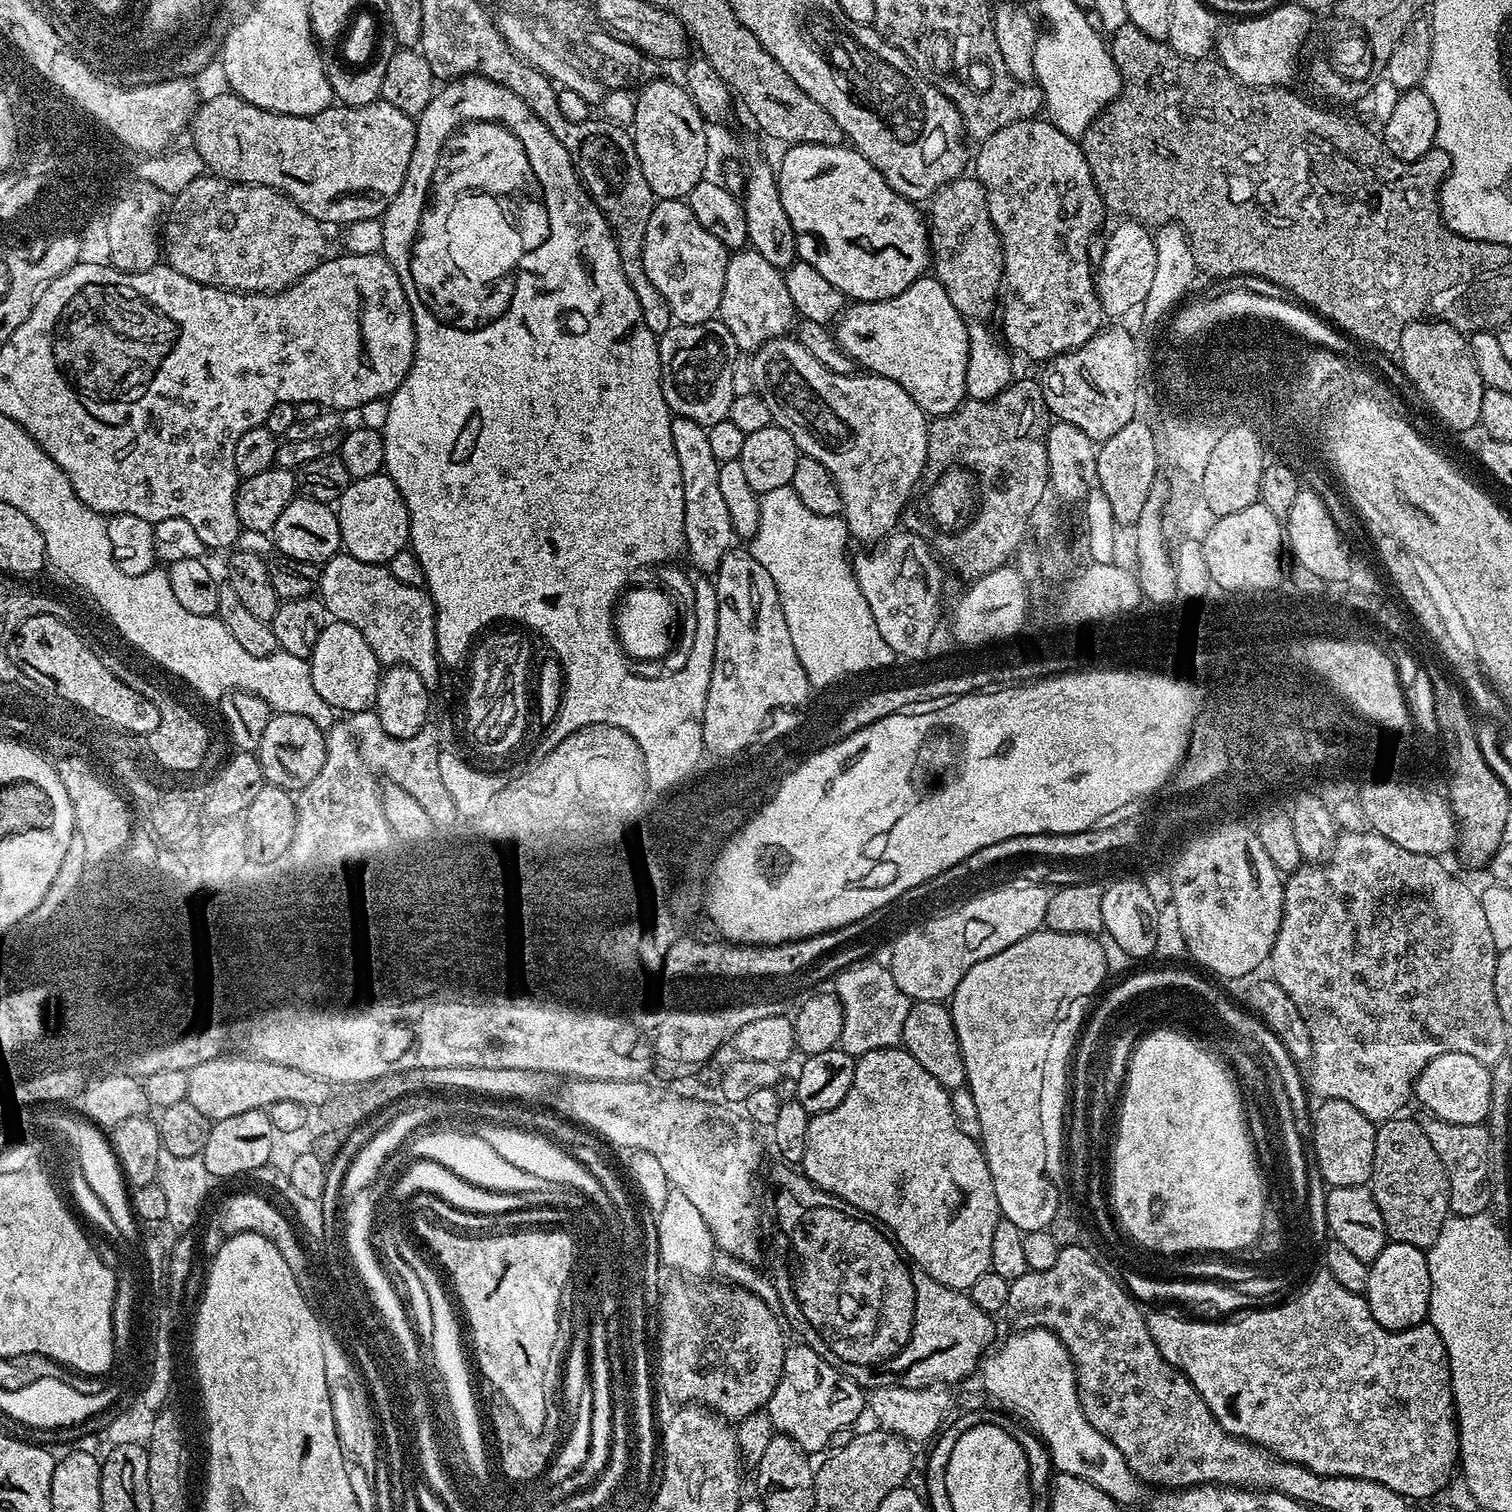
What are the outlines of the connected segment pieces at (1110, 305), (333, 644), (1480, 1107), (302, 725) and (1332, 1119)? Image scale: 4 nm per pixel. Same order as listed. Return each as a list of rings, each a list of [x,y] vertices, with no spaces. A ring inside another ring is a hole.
[[[1124,218],[1124,221],[1108,236],[1108,245],[1104,248],[1104,257],[1094,272],[1096,293],[1100,303],[1104,305],[1109,317],[1119,312],[1128,312],[1132,304],[1143,305],[1146,294],[1150,294],[1150,286],[1154,282],[1154,270],[1158,270],[1158,254],[1156,253],[1156,238],[1151,231],[1147,232],[1145,225],[1136,218]]]
[[[332,620],[325,624],[322,634],[318,634],[318,642],[310,657],[314,690],[340,714],[369,711],[376,703],[376,687],[382,675],[382,665],[376,659],[374,650],[350,626],[341,620]]]
[[[1442,1054],[1438,1058],[1434,1058],[1426,1066],[1426,1070],[1422,1072],[1416,1080],[1414,1089],[1415,1099],[1419,1099],[1421,1104],[1431,1112],[1435,1119],[1446,1122],[1454,1122],[1455,1125],[1476,1125],[1485,1123],[1488,1118],[1489,1108],[1491,1104],[1491,1078],[1492,1071],[1489,1065],[1479,1062],[1478,1058],[1471,1057],[1470,1054]]]
[[[278,712],[272,715],[266,722],[266,730],[262,730],[258,749],[265,781],[289,790],[305,788],[316,777],[318,770],[322,770],[322,762],[326,762],[325,735],[325,729],[302,714]]]
[[[1330,1098],[1320,1100],[1315,1105],[1314,1111],[1310,1116],[1310,1152],[1314,1160],[1315,1168],[1320,1171],[1320,1177],[1324,1179],[1328,1188],[1341,1188],[1342,1186],[1367,1185],[1371,1178],[1372,1167],[1374,1166],[1374,1148],[1377,1125],[1362,1110],[1357,1110],[1350,1106],[1350,1102],[1342,1102],[1342,1098]]]

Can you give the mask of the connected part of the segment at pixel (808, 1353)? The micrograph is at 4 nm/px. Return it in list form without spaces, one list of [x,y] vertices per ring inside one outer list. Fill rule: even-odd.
[[[803,1342],[785,1347],[782,1374],[778,1386],[768,1399],[766,1411],[773,1429],[781,1436],[789,1436],[803,1452],[823,1453],[831,1445],[832,1436],[843,1428],[852,1428],[855,1420],[866,1412],[866,1392],[830,1362],[814,1354]]]

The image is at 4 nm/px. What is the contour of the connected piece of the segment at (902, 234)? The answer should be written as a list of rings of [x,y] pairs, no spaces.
[[[793,144],[787,149],[788,152],[780,160],[780,168],[776,172],[776,185],[780,191],[782,198],[782,206],[786,209],[786,218],[790,218],[790,226],[794,226],[794,238],[796,239],[796,254],[801,260],[805,260],[810,266],[814,266],[818,270],[818,274],[822,274],[822,278],[826,278],[826,282],[830,282],[830,286],[834,286],[849,301],[859,302],[862,300],[889,300],[898,294],[902,294],[902,290],[906,290],[914,283],[919,276],[925,275],[930,268],[930,233],[926,223],[926,216],[923,211],[920,212],[915,203],[907,200],[902,194],[898,194],[886,182],[886,178],[882,178],[879,170],[870,162],[866,162],[866,158],[862,158],[862,154],[851,146],[844,144]]]

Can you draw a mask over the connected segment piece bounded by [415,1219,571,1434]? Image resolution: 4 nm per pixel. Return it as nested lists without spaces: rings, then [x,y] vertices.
[[[417,1219],[416,1232],[424,1239],[424,1244],[433,1252],[434,1255],[440,1259],[442,1267],[448,1271],[448,1276],[452,1279],[451,1291],[456,1291],[455,1299],[460,1299],[459,1307],[462,1309],[463,1319],[466,1321],[466,1328],[472,1331],[472,1348],[476,1351],[476,1360],[474,1356],[474,1364],[480,1372],[485,1381],[494,1386],[499,1386],[503,1389],[504,1394],[508,1396],[508,1399],[512,1402],[513,1408],[516,1408],[518,1413],[518,1422],[522,1424],[526,1431],[540,1434],[545,1431],[544,1428],[548,1422],[548,1411],[552,1408],[552,1399],[556,1400],[558,1396],[558,1389],[561,1387],[561,1375],[562,1367],[558,1364],[559,1350],[557,1348],[558,1335],[556,1326],[556,1300],[557,1292],[560,1292],[560,1285],[564,1283],[564,1278],[567,1276],[568,1265],[571,1259],[571,1245],[564,1236],[529,1236],[526,1230],[513,1231],[505,1236],[461,1236],[459,1232],[449,1234],[447,1230],[441,1230],[438,1226],[430,1226],[430,1222],[425,1220]]]

